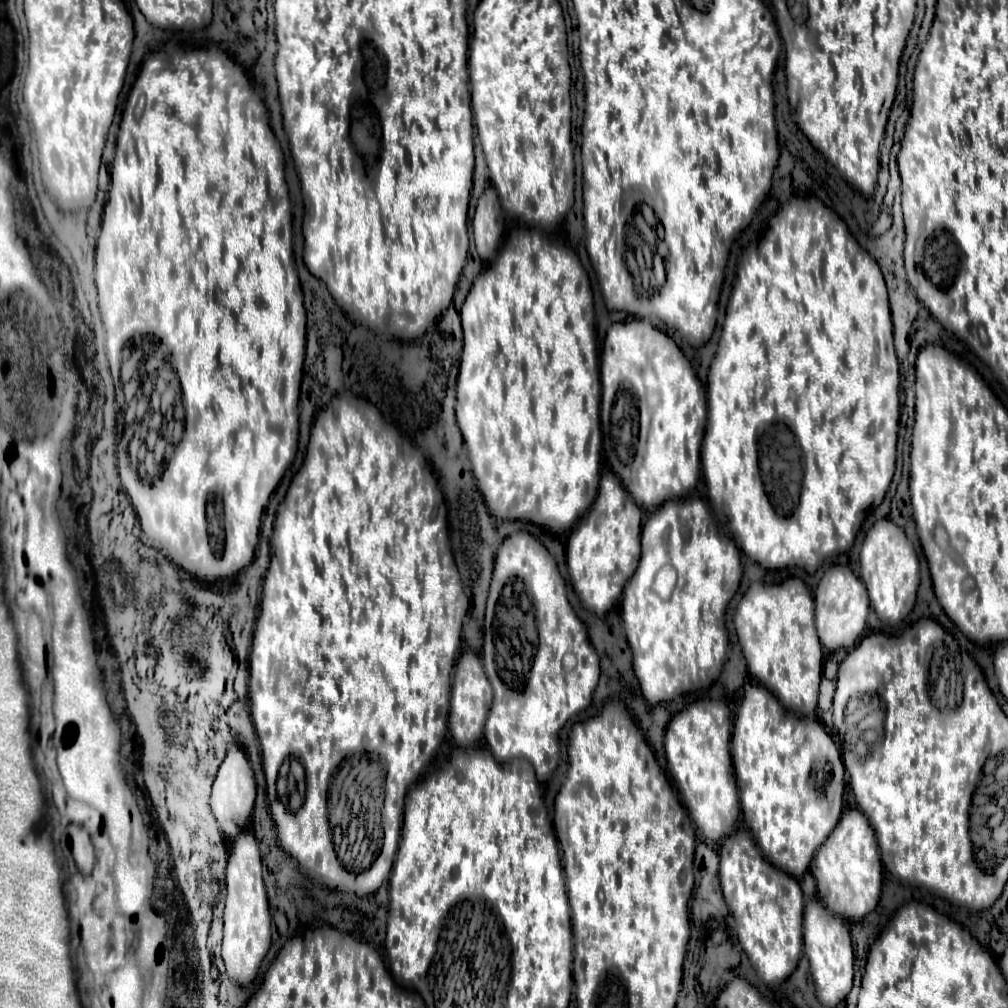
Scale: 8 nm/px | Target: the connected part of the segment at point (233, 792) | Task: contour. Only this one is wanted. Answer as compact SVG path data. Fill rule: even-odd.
M232 744L226 750L226 758L218 768L218 776L214 780L212 796L210 796L210 806L212 806L212 812L218 820L218 826L222 828L222 832L228 838L234 838L240 830L244 830L248 826L248 820L250 820L250 814L254 808L254 800L256 800L254 770L248 762L248 756L244 754L244 748L240 744Z

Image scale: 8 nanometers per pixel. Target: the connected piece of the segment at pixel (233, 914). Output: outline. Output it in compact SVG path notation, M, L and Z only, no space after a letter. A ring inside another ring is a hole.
M240 832L234 840L228 870L226 870L226 908L224 908L224 940L222 958L226 962L228 976L238 984L250 984L258 972L262 958L266 956L272 940L272 918L268 910L268 896L262 878L262 854L258 840L252 832Z

